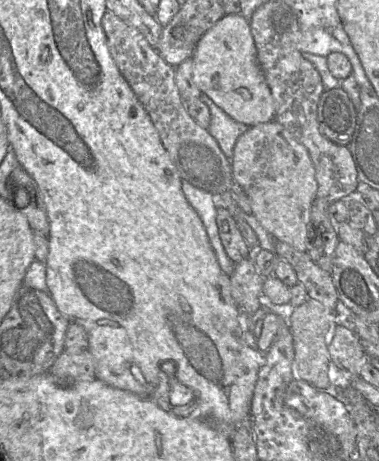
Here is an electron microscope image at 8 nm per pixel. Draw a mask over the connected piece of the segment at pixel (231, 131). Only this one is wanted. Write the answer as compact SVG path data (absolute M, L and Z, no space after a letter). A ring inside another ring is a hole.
M202 93L199 98L210 110L210 124L207 131L217 141L225 156L231 160L237 139L248 130L249 126L232 119L206 94Z

